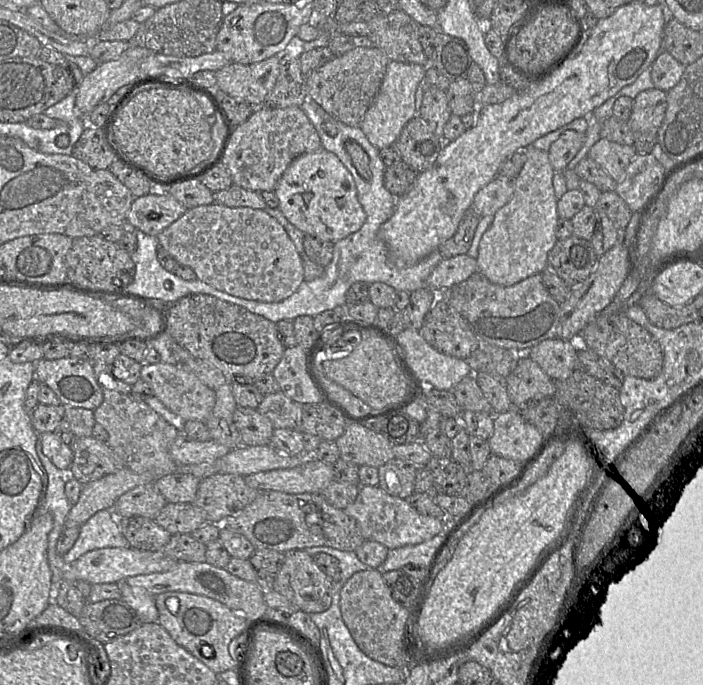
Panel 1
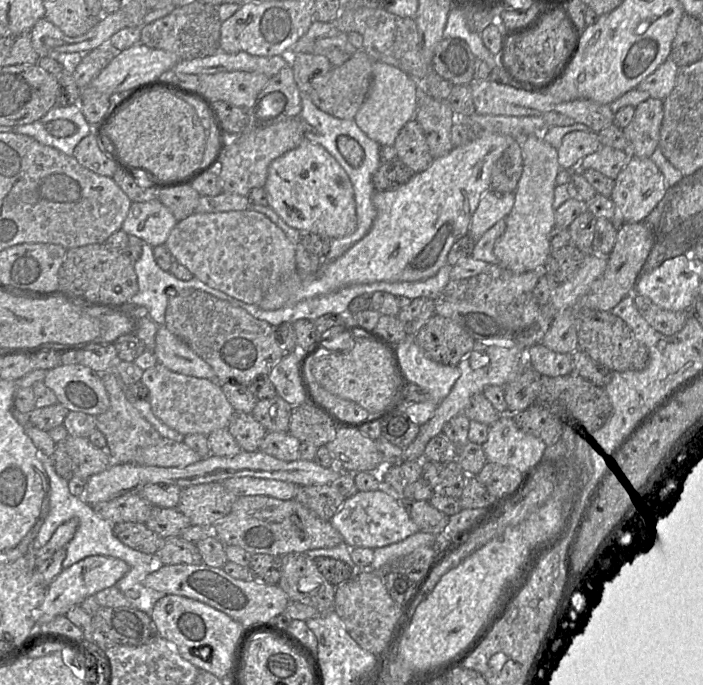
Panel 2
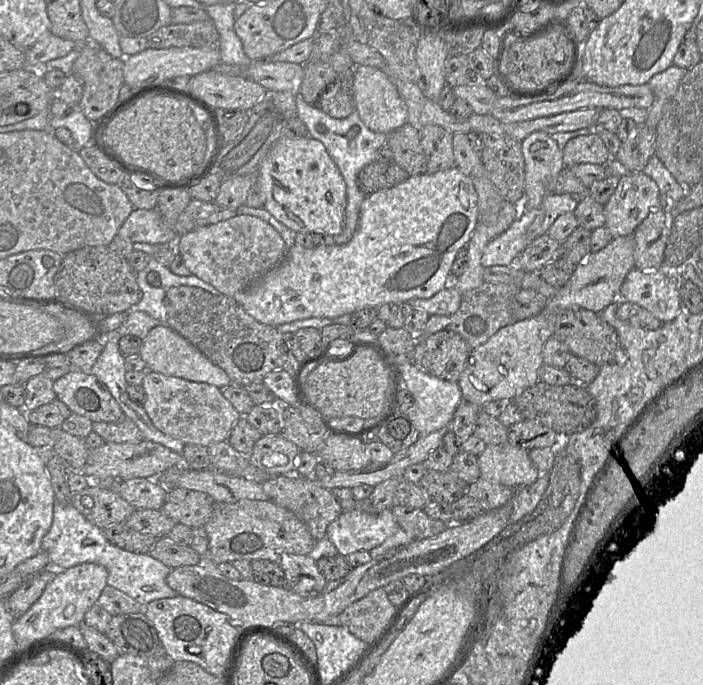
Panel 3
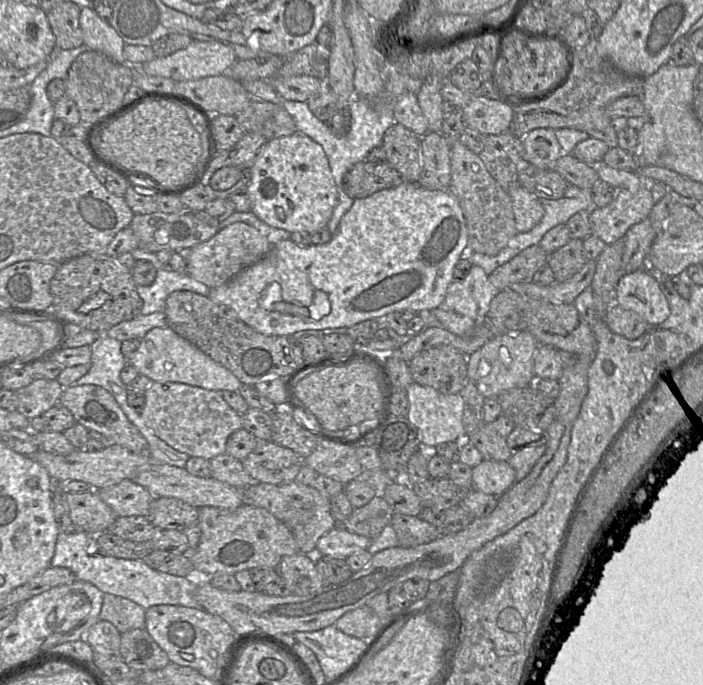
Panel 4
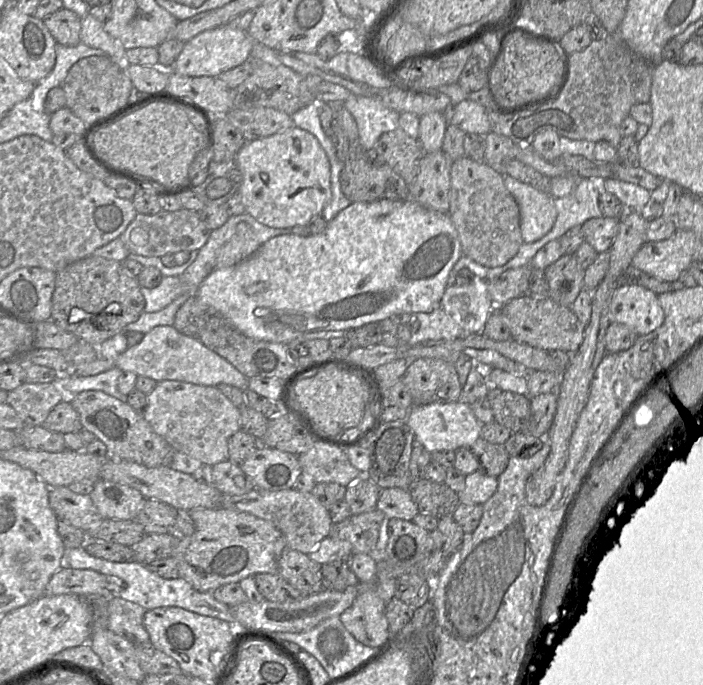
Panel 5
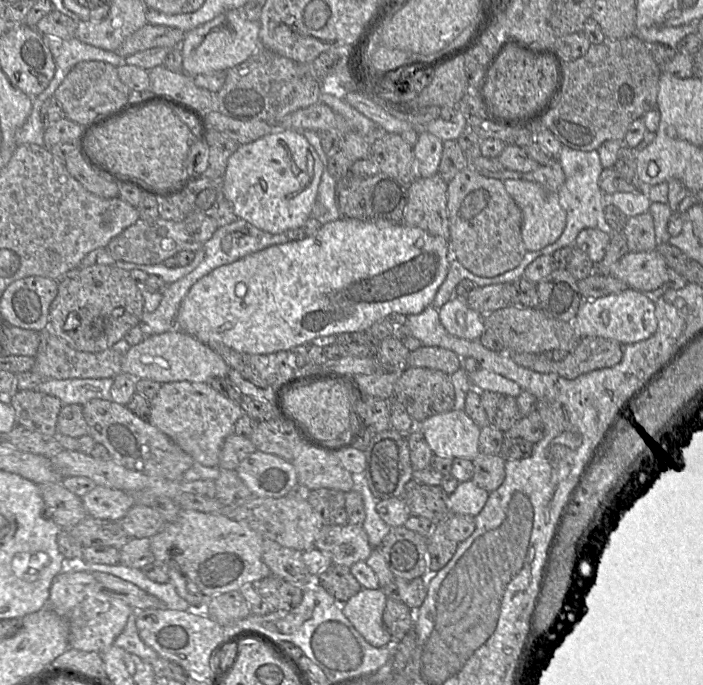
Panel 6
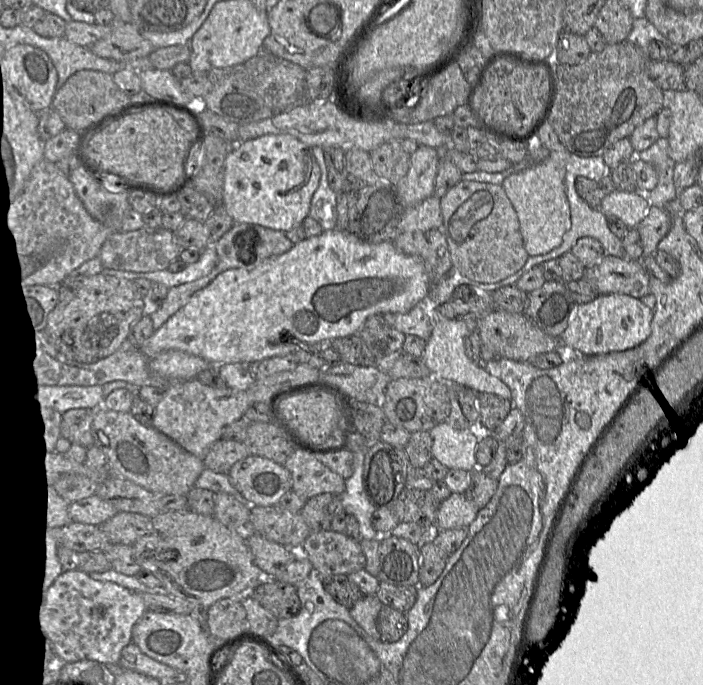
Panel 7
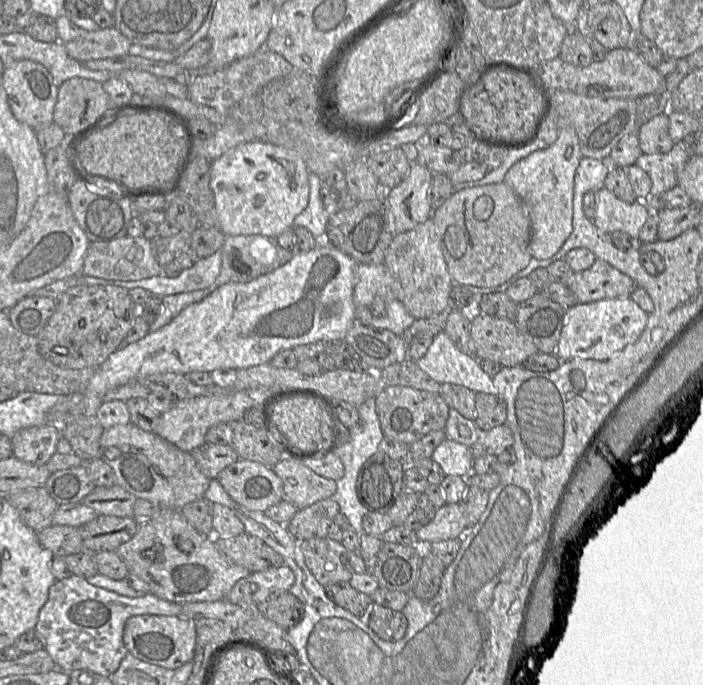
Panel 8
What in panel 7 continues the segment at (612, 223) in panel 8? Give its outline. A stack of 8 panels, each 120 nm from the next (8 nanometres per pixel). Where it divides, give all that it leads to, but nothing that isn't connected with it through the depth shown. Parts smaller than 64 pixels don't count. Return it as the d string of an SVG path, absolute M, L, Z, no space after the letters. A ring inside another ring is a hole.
M615 190L602 199L599 208L606 217L616 217L631 229L636 228L650 206L646 194L640 191Z

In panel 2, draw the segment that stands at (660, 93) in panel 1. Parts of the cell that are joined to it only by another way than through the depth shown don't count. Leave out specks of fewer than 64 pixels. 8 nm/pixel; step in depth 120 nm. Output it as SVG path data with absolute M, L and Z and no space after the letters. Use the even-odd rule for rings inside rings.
M649 97L635 107L632 121L622 129L632 156L650 158L659 144L663 115L660 99Z

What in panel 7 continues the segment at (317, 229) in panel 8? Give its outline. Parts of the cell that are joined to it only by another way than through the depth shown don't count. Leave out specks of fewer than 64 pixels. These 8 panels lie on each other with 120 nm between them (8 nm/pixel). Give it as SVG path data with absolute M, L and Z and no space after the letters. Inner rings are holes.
M312 146L311 152L320 169L319 185L313 194L309 217L319 223L324 230L337 228L336 192L329 186L328 169L324 161L323 148Z

